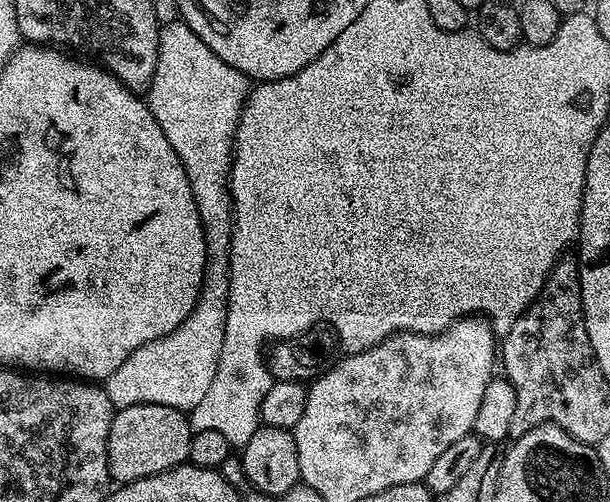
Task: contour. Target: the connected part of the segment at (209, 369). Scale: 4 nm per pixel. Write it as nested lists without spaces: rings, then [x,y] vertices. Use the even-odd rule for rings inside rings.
[[[181,18],[170,23],[161,24],[158,28],[158,56],[156,71],[152,73],[152,81],[144,98],[150,108],[152,117],[156,117],[156,125],[164,129],[164,137],[168,137],[168,145],[176,149],[176,157],[186,167],[188,185],[192,185],[192,197],[196,201],[196,209],[200,213],[200,221],[204,229],[206,242],[206,272],[202,278],[202,292],[198,294],[192,313],[172,333],[160,337],[156,341],[148,341],[148,345],[140,345],[136,353],[116,369],[104,381],[106,396],[112,401],[115,409],[131,407],[141,403],[168,405],[172,409],[186,413],[191,407],[200,405],[201,399],[208,394],[212,386],[212,377],[216,377],[216,365],[220,365],[220,349],[224,349],[224,325],[228,317],[228,301],[230,300],[230,238],[234,228],[234,203],[230,199],[230,162],[234,159],[234,138],[238,122],[242,116],[242,105],[252,90],[251,80],[244,73],[232,69]]]

